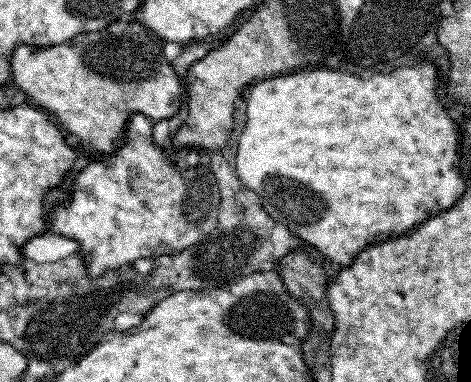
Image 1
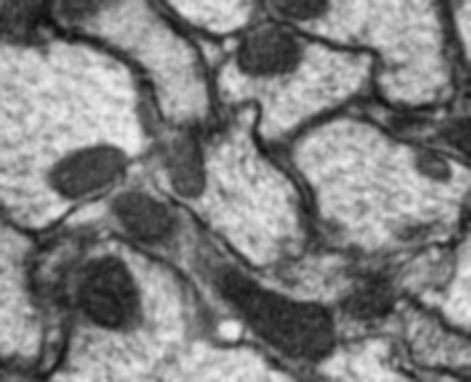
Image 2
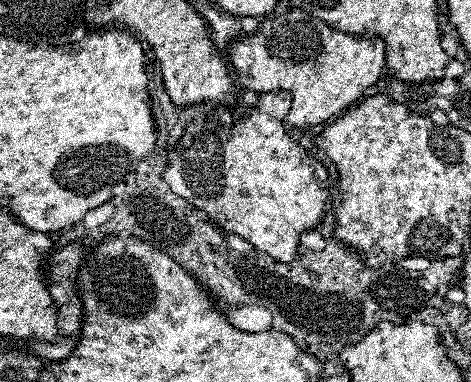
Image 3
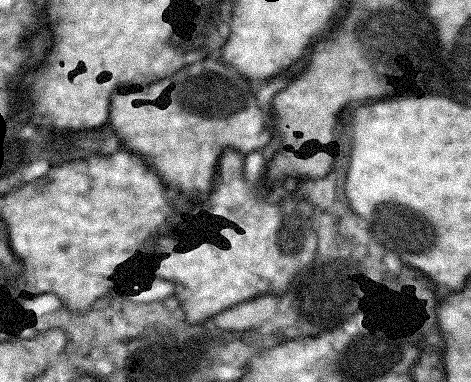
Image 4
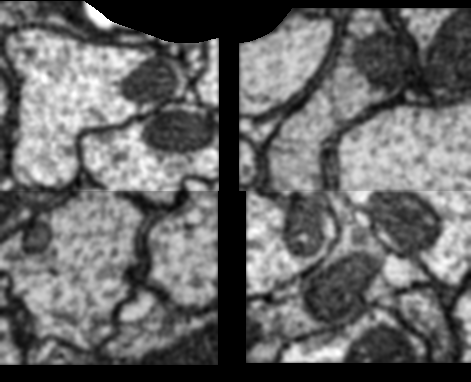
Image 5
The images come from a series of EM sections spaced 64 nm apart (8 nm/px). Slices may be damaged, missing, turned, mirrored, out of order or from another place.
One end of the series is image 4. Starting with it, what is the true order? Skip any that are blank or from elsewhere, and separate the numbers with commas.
4, 1, 5, 2, 3

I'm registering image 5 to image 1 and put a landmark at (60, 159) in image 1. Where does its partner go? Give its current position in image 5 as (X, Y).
(129, 229)

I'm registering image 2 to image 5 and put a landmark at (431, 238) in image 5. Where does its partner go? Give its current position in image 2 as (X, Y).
(64, 189)

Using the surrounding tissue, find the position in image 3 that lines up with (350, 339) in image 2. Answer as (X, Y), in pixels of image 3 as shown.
(386, 330)

